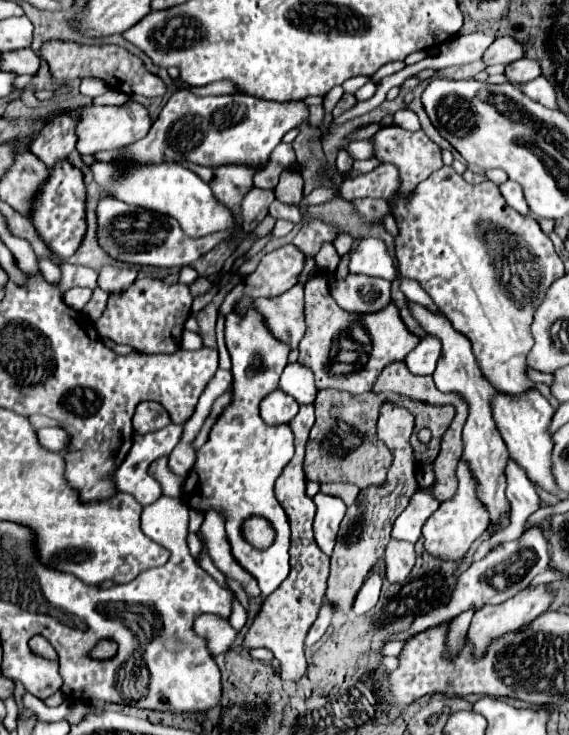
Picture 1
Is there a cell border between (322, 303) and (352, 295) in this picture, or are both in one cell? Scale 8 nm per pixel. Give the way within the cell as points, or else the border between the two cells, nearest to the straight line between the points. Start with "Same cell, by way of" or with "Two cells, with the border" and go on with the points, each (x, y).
Two cells, with the border (330, 284), (329, 290), (334, 301), (344, 311), (349, 311), (350, 313), (375, 313), (382, 311), (383, 308), (386, 308), (392, 302)

